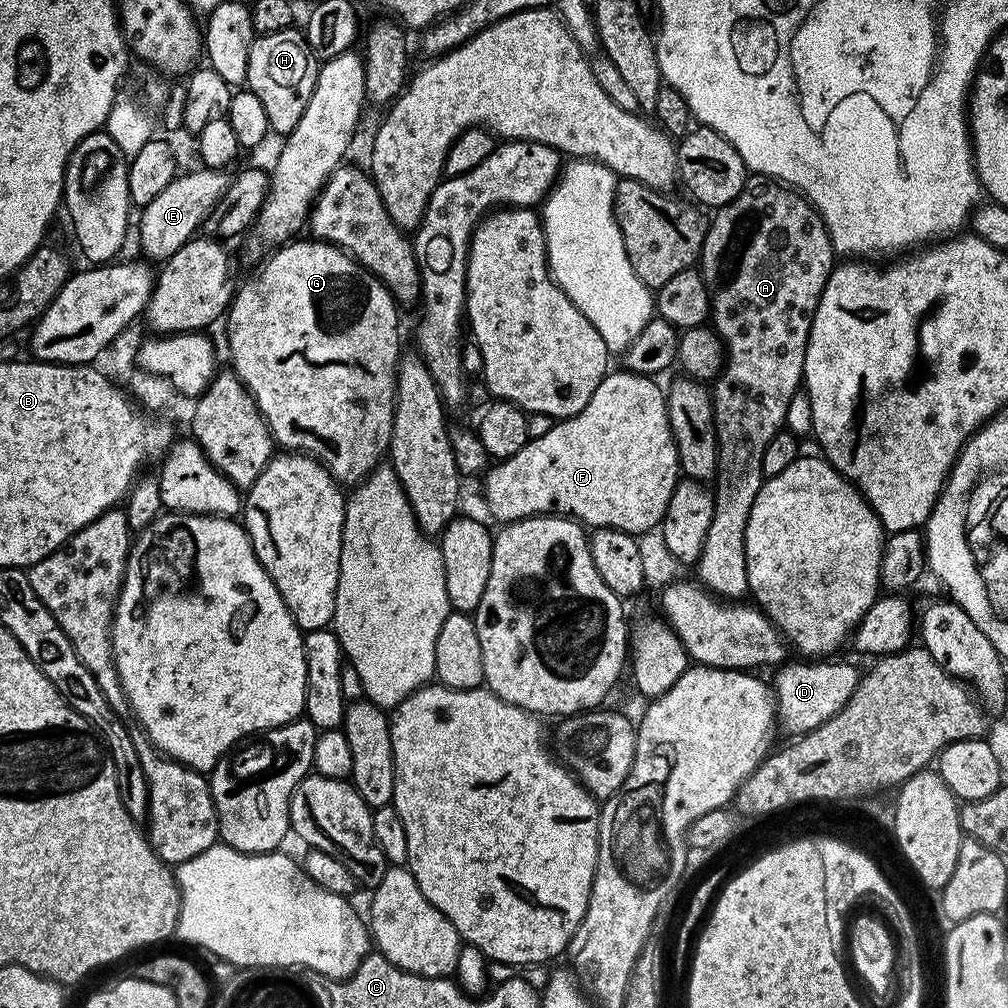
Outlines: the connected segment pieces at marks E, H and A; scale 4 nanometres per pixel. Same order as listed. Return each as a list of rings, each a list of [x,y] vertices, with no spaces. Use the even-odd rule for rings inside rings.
[[[203,166],[197,169],[197,172],[188,172],[185,176],[184,173],[177,174],[170,186],[166,186],[166,190],[162,190],[158,198],[154,198],[154,202],[143,205],[139,213],[138,243],[139,251],[144,256],[148,255],[149,261],[169,260],[187,240],[193,239],[201,231],[204,219],[214,210],[214,206],[228,189],[230,176],[227,171]]]
[[[293,26],[278,30],[274,34],[257,35],[250,46],[250,58],[246,62],[246,88],[262,102],[266,109],[268,127],[277,137],[288,136],[298,126],[306,106],[310,103],[310,94],[318,82],[321,61],[312,53],[305,40],[305,33]]]
[[[749,175],[746,186],[742,186],[742,194],[738,194],[738,198],[734,198],[734,202],[715,209],[713,216],[716,217],[711,217],[708,233],[700,251],[698,271],[703,276],[705,284],[714,286],[710,292],[710,324],[716,329],[720,339],[724,341],[726,359],[724,368],[710,388],[712,405],[714,406],[716,437],[718,438],[718,462],[716,463],[716,478],[712,488],[714,518],[710,522],[710,530],[706,530],[706,542],[702,546],[702,554],[696,559],[694,571],[696,571],[697,576],[695,579],[712,595],[721,597],[728,602],[740,602],[749,595],[748,575],[746,574],[746,522],[750,518],[751,508],[754,507],[754,498],[758,498],[758,490],[764,485],[766,479],[762,470],[762,454],[766,454],[766,446],[770,446],[770,438],[774,438],[774,434],[778,434],[784,428],[784,419],[786,418],[786,410],[790,406],[790,398],[794,398],[794,394],[801,391],[810,326],[814,318],[814,310],[818,310],[822,290],[834,267],[834,253],[832,240],[828,236],[824,220],[820,217],[816,207],[805,196],[800,195],[795,188],[774,180],[771,176]]]

